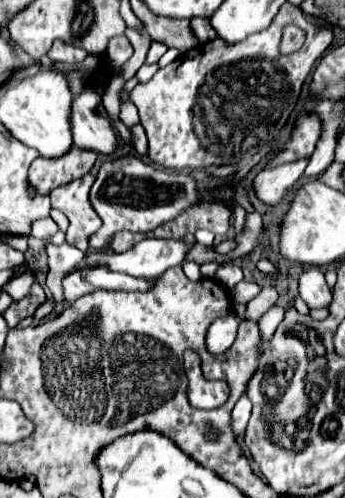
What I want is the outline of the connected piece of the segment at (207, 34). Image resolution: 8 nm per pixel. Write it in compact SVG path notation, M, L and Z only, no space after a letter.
M197 17L197 19L193 19L193 21L191 21L191 29L193 29L193 33L197 35L197 39L199 39L201 43L205 43L205 41L217 37L217 33L215 33L211 21L205 19L205 17Z

